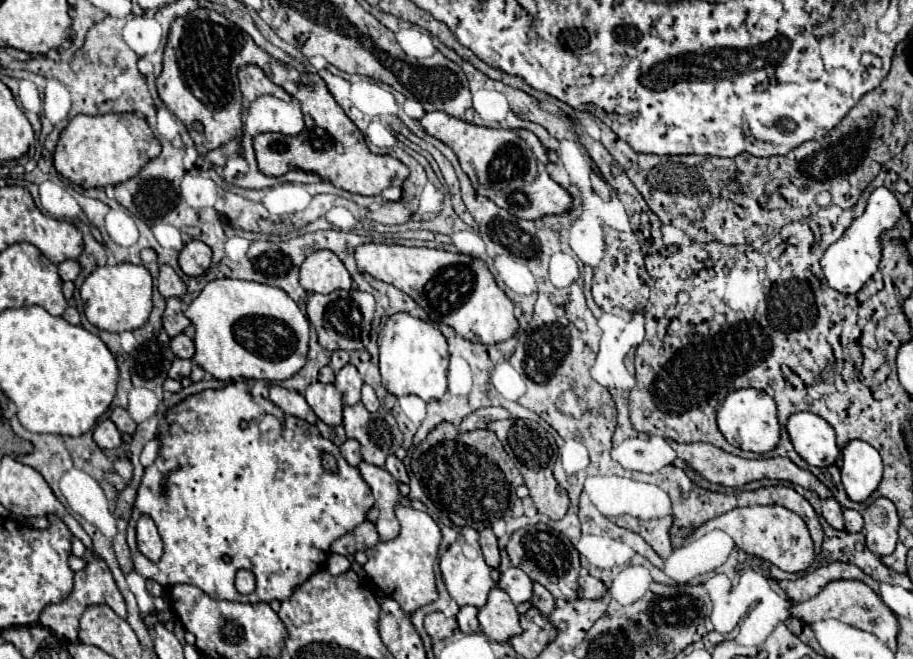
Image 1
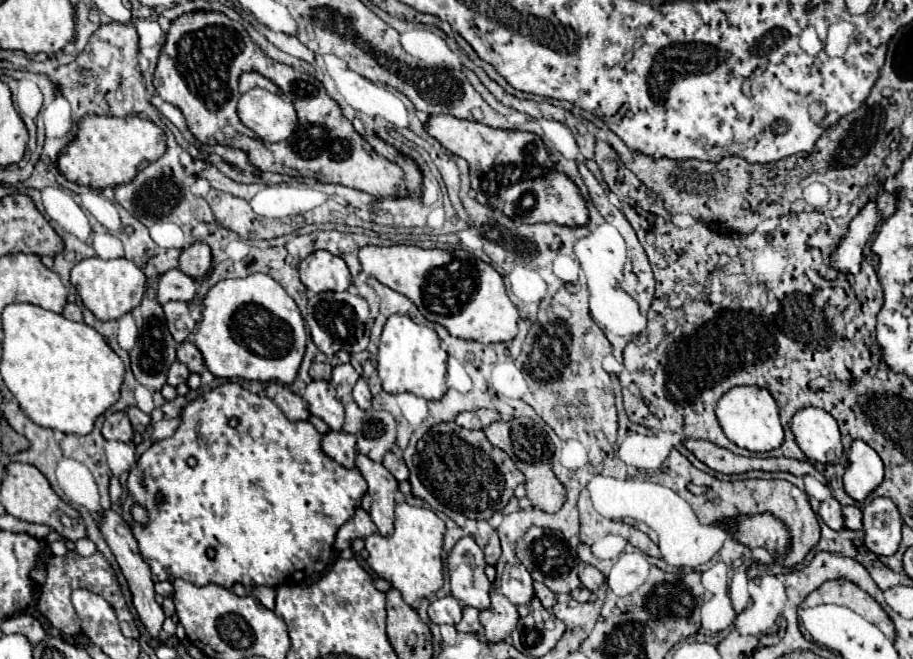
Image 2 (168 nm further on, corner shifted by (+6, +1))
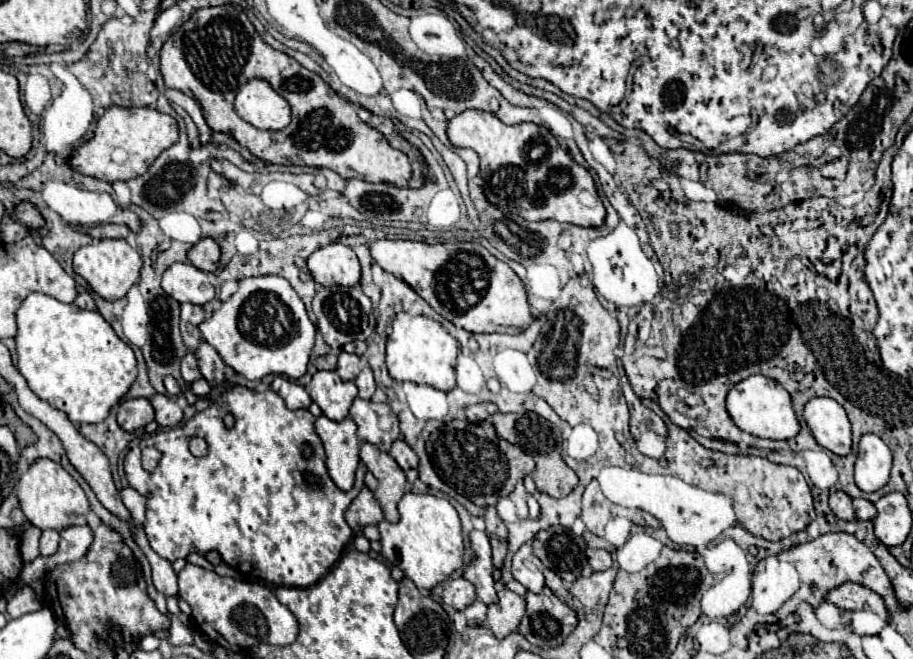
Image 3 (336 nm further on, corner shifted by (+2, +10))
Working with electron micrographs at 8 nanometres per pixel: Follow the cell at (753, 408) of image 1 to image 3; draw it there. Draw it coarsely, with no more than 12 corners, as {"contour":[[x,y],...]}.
{"contour":[[762,374],[726,398],[734,424],[752,436],[794,438],[790,394]]}

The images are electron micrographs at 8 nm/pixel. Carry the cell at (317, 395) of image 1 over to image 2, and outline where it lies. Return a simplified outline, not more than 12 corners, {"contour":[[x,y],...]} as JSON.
{"contour":[[312,381],[302,395],[312,415],[332,431],[344,425],[344,405],[328,381]]}

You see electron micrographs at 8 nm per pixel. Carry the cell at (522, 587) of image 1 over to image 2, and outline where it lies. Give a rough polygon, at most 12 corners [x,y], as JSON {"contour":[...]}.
{"contour":[[508,563],[500,581],[514,605],[534,597],[532,577],[522,563]]}

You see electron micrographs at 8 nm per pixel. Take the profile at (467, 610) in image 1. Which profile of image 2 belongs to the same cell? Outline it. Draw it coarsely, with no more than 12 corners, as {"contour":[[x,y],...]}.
{"contour":[[464,607],[462,621],[456,625],[462,633],[480,633],[478,609]]}

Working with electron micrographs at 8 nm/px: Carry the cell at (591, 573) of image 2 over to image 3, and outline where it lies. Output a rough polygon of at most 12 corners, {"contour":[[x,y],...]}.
{"contour":[[594,550],[588,560],[592,572],[602,572],[612,566],[606,550]]}

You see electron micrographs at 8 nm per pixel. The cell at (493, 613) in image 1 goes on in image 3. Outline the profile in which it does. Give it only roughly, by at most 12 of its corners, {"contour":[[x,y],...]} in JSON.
{"contour":[[508,588],[488,606],[488,628],[504,638],[518,628],[526,600]]}

